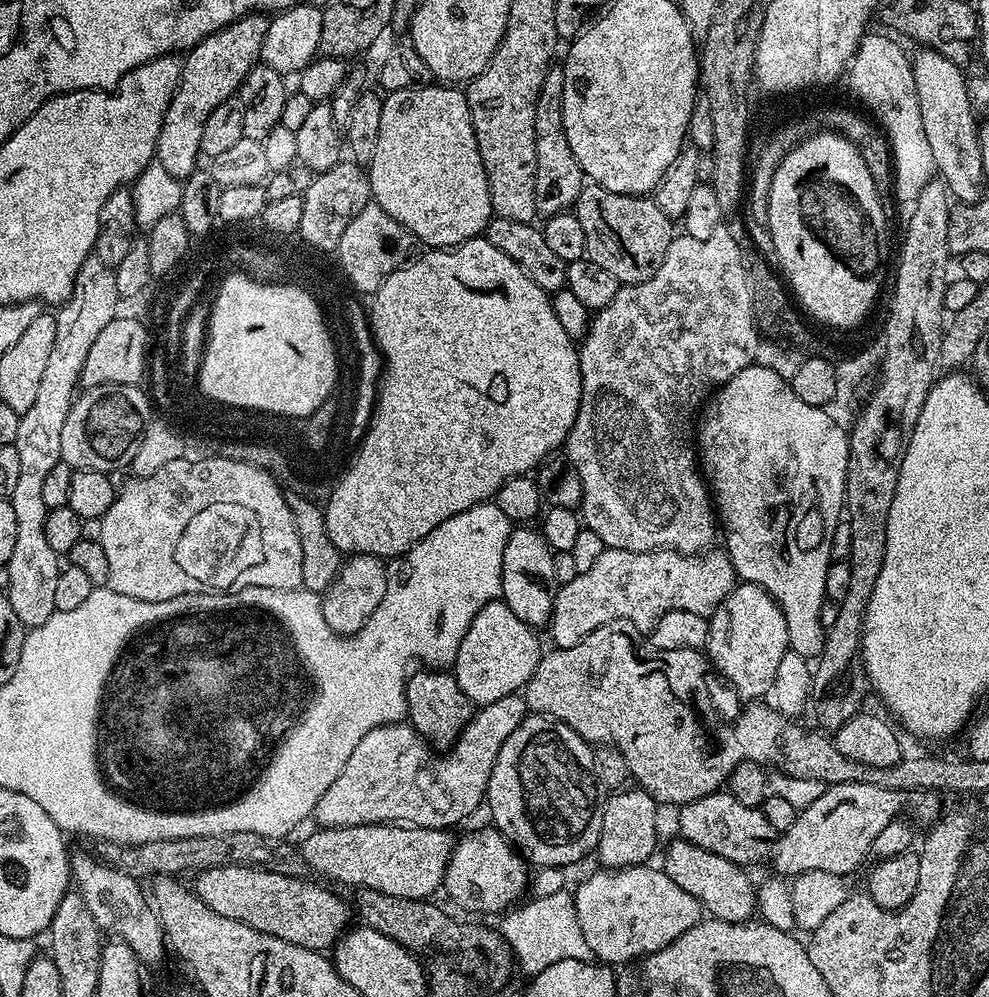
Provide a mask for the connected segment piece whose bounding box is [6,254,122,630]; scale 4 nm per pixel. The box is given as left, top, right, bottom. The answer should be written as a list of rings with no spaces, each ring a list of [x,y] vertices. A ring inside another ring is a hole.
[[[96,255],[89,256],[74,278],[72,292],[55,313],[58,331],[54,333],[54,350],[50,350],[50,359],[46,361],[46,371],[42,373],[34,406],[20,413],[15,442],[19,463],[18,483],[14,485],[10,497],[14,519],[18,522],[18,534],[14,538],[14,554],[10,554],[6,569],[6,591],[10,606],[14,606],[14,614],[18,614],[18,622],[22,622],[28,630],[42,626],[42,622],[57,611],[54,593],[62,560],[46,542],[48,507],[46,502],[42,502],[46,474],[62,462],[62,426],[66,423],[66,414],[70,414],[72,401],[78,395],[86,354],[90,354],[90,345],[98,339],[98,333],[118,315],[119,308],[116,307],[119,304],[122,304],[122,297],[118,294],[115,271]]]

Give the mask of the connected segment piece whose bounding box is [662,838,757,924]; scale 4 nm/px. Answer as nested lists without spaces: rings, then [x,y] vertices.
[[[683,838],[670,840],[667,848],[664,864],[662,863],[663,871],[673,878],[682,890],[698,898],[701,907],[713,919],[742,924],[747,923],[755,915],[757,887],[755,881],[752,882],[746,874],[745,867],[732,863],[721,855],[694,846]]]

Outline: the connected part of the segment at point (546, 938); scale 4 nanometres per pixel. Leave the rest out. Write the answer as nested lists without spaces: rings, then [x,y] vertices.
[[[571,891],[558,894],[546,894],[532,898],[529,904],[521,903],[513,907],[498,924],[498,931],[509,946],[515,963],[529,977],[538,975],[546,966],[554,966],[554,962],[563,960],[593,959],[590,946],[586,946],[586,938],[582,938],[582,926],[578,926],[576,898]]]

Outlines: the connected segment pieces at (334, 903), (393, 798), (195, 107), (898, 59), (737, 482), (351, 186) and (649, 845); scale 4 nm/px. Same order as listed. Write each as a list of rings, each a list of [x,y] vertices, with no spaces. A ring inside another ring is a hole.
[[[222,866],[218,869],[201,871],[195,878],[194,891],[196,897],[210,910],[216,914],[222,914],[222,918],[234,918],[241,920],[246,926],[250,926],[259,932],[274,934],[274,938],[282,938],[286,942],[294,942],[306,950],[324,952],[331,949],[336,941],[349,931],[348,910],[350,914],[350,904],[343,900],[336,892],[331,892],[323,883],[315,879],[308,880],[304,876],[287,876],[271,872],[269,868],[247,868],[246,866]]]
[[[515,694],[499,698],[493,704],[481,707],[460,732],[450,751],[440,755],[429,747],[423,736],[417,734],[411,723],[383,724],[370,730],[370,734],[366,734],[366,738],[362,738],[362,742],[354,746],[354,754],[346,758],[346,766],[342,766],[338,778],[330,782],[326,794],[318,798],[314,813],[314,820],[317,820],[315,823],[322,828],[407,824],[413,828],[455,829],[455,824],[460,824],[467,816],[474,815],[476,807],[479,804],[481,807],[485,803],[490,774],[494,770],[498,750],[502,750],[502,742],[506,742],[506,738],[510,738],[510,734],[518,730],[518,726],[527,715],[529,715],[528,704],[523,695]]]
[[[263,13],[246,15],[208,35],[185,55],[179,84],[167,108],[156,143],[155,159],[170,175],[185,178],[197,170],[196,159],[202,156],[200,147],[206,119],[222,102],[239,91],[246,74],[260,60],[262,41],[269,29],[268,21],[269,17]]]
[[[865,34],[852,63],[846,69],[846,81],[852,92],[873,112],[875,123],[888,138],[894,165],[894,192],[897,197],[914,198],[937,175],[926,130],[922,130],[922,110],[918,110],[918,94],[912,77],[912,60],[891,35]]]
[[[754,363],[746,370],[734,374],[725,384],[721,384],[710,399],[703,405],[702,415],[698,420],[698,460],[702,465],[702,475],[710,485],[710,495],[714,501],[715,511],[718,513],[719,523],[722,525],[722,536],[728,539],[726,551],[732,559],[736,575],[741,581],[750,584],[760,584],[772,595],[779,604],[782,614],[786,618],[789,649],[806,658],[819,657],[824,648],[824,634],[826,629],[819,622],[820,607],[826,599],[824,587],[826,586],[826,570],[829,561],[819,560],[816,556],[800,556],[796,560],[796,552],[805,548],[808,552],[824,551],[831,553],[834,530],[842,522],[842,509],[844,508],[844,479],[848,473],[848,436],[834,417],[828,413],[827,407],[810,406],[810,402],[802,402],[798,394],[794,394],[791,383],[785,377],[774,374],[774,370],[766,370],[766,366]]]
[[[341,162],[330,170],[313,175],[309,188],[302,195],[302,218],[300,222],[300,236],[309,248],[317,248],[324,254],[335,253],[342,242],[342,234],[350,221],[357,216],[358,210],[362,210],[372,200],[372,191],[368,181],[367,171],[355,162]]]
[[[639,786],[613,791],[605,799],[602,830],[594,853],[605,869],[635,868],[651,861],[648,859],[655,854],[658,845],[654,826],[656,805],[656,799]]]

